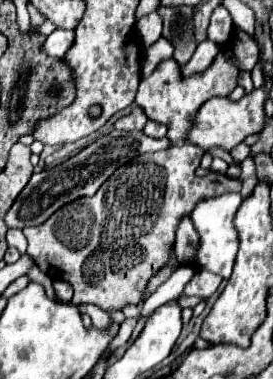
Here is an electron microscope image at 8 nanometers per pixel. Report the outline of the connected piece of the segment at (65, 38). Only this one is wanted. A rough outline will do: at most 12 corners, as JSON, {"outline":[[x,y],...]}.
{"outline":[[55,29],[41,45],[47,57],[61,59],[73,31]]}

